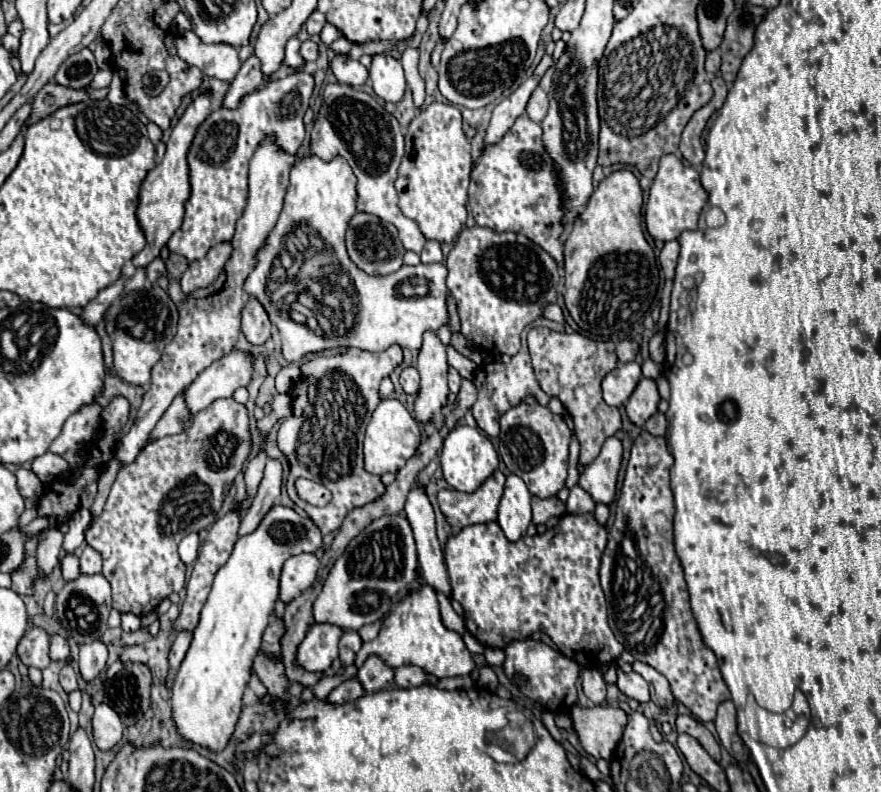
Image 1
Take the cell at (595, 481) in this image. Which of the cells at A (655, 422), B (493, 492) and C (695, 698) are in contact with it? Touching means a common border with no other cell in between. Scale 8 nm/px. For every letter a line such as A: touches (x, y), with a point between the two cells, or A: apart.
A: apart
B: apart
C: touches (617, 493)

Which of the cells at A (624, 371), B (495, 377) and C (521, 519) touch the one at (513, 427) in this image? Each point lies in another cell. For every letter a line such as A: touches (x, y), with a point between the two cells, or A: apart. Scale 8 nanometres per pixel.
A: apart
B: touches (502, 414)
C: touches (523, 481)

